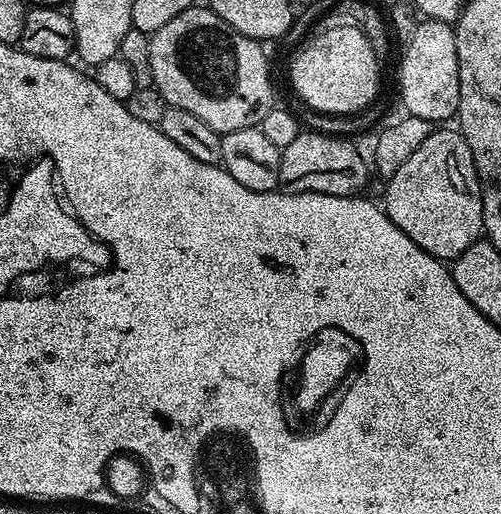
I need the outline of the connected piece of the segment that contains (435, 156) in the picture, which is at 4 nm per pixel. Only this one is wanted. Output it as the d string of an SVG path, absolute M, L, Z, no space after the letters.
M447 128L432 129L425 144L421 144L421 148L417 148L417 152L413 152L413 156L409 156L409 160L405 160L405 164L401 164L401 168L397 168L397 172L393 172L393 176L386 179L385 209L389 220L393 220L393 224L397 224L397 228L401 228L401 232L405 232L405 236L409 236L413 244L429 252L429 256L440 260L454 260L461 256L461 252L465 252L465 248L480 241L484 233L483 197L469 144L458 129L443 129Z

